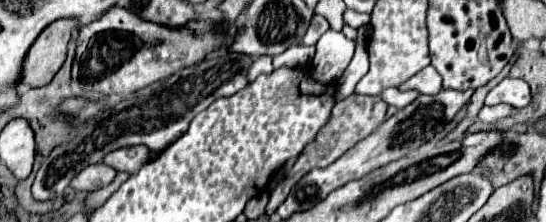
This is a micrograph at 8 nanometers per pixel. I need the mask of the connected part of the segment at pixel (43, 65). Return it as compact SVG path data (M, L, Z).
M59 19L51 23L29 49L29 55L23 65L21 83L27 83L29 87L47 85L61 69L67 55L67 43L71 39L73 29L77 27L77 19Z

